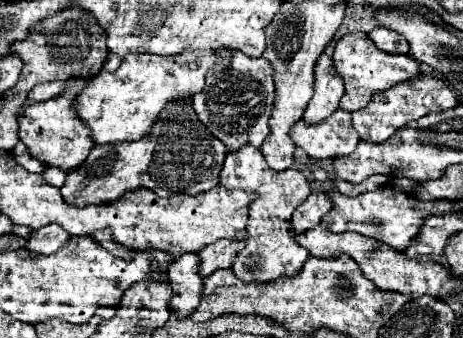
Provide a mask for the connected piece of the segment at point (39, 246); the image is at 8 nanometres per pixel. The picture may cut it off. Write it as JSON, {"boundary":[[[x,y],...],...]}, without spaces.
{"boundary":[[[48,224],[48,226],[42,226],[42,228],[34,230],[28,236],[26,250],[46,256],[46,254],[52,254],[58,248],[62,248],[68,238],[70,238],[70,234],[64,228],[58,228],[58,224]]]}

